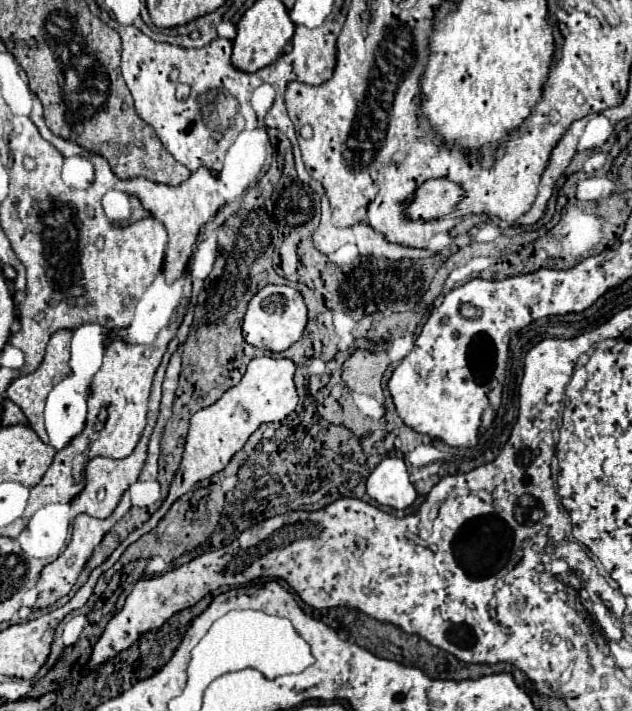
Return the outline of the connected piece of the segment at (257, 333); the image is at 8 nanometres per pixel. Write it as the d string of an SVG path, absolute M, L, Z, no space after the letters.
M268 284L260 288L254 298L248 302L244 322L242 322L242 334L244 340L256 348L264 348L270 352L282 352L290 348L296 340L300 340L304 328L306 328L308 316L306 316L306 304L302 294L286 284Z

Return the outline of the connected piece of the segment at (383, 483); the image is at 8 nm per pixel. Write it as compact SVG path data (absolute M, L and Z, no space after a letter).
M398 456L384 458L368 476L366 492L372 500L390 508L408 508L416 500L406 462Z

